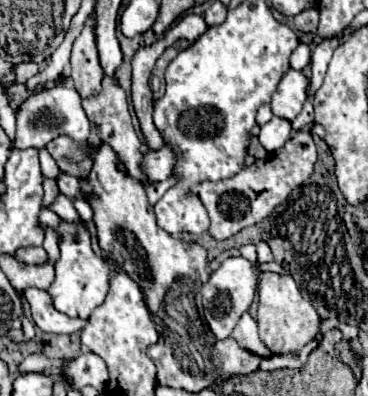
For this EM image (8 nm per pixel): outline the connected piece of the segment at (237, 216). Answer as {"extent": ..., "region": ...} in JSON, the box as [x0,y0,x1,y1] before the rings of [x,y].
{"extent":[190,130,316,240],"region":[[[300,130],[280,150],[270,152],[262,160],[256,160],[252,166],[246,166],[236,176],[226,178],[226,180],[220,180],[220,182],[200,182],[200,184],[196,184],[190,190],[190,194],[192,196],[198,196],[202,200],[202,204],[204,204],[204,208],[208,210],[208,216],[210,216],[210,228],[208,228],[208,232],[216,240],[226,240],[226,238],[232,238],[232,232],[238,232],[236,228],[232,230],[232,224],[242,222],[240,228],[244,228],[244,222],[260,222],[263,218],[271,216],[276,206],[287,201],[294,188],[300,188],[300,186],[303,186],[309,180],[310,174],[312,174],[312,168],[314,168],[314,162],[316,162],[316,146],[314,146],[312,134]]]}

